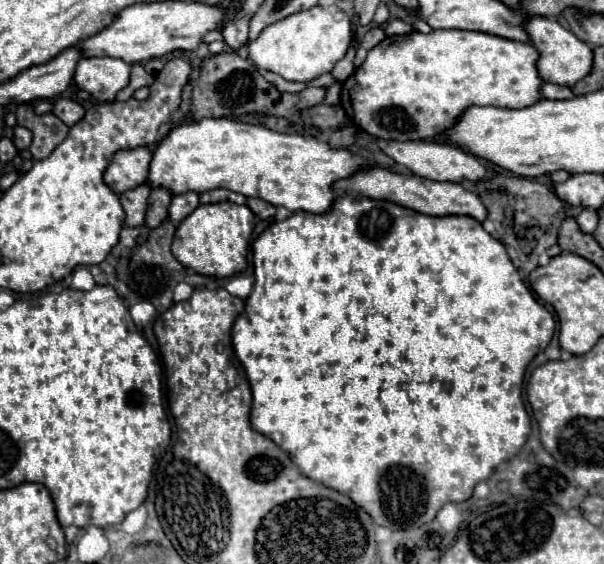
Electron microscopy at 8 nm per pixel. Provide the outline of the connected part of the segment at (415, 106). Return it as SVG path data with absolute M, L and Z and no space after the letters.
M449 29L431 31L427 35L417 31L395 35L383 39L377 47L373 47L365 63L355 69L355 73L343 83L341 107L359 129L373 137L395 141L445 141L445 131L449 131L463 115L463 111L471 105L523 109L537 103L541 99L543 83L537 73L537 59L539 53L531 43L519 43L479 31Z

